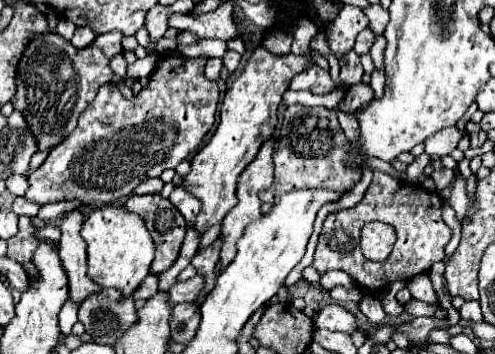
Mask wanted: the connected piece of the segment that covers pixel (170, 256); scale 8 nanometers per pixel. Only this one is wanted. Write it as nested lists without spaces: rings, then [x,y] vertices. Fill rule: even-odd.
[[[132,195],[124,209],[140,215],[156,243],[156,257],[152,273],[166,271],[178,257],[180,245],[186,235],[186,221],[162,195]]]

